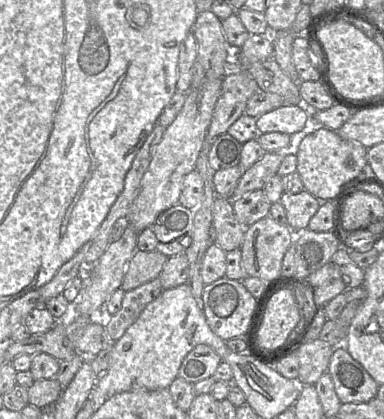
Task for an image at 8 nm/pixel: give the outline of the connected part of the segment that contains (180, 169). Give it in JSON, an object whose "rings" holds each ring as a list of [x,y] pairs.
{"rings":[[[205,76],[200,88],[187,92],[183,108],[175,120],[165,128],[163,137],[157,144],[141,179],[138,195],[127,215],[129,225],[137,232],[150,228],[160,214],[179,204],[183,180],[187,174],[196,170],[197,159],[205,147],[207,130],[221,94],[222,81],[223,79],[208,80]]]}

